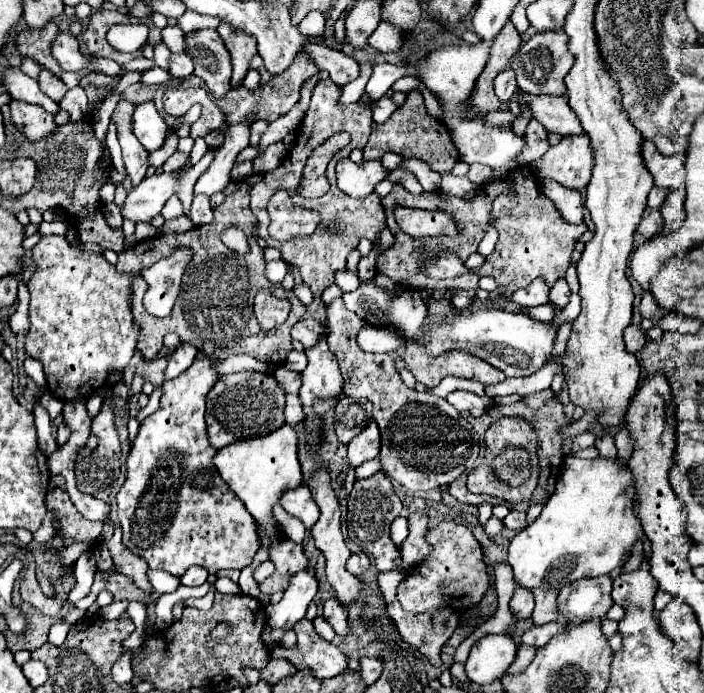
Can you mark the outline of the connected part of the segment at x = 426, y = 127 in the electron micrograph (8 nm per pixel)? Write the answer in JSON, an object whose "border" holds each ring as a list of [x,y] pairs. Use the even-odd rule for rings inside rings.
{"border":[[[420,90],[408,92],[406,102],[390,116],[390,120],[374,126],[370,140],[364,146],[364,160],[378,160],[384,152],[396,152],[400,156],[410,156],[412,150],[428,154],[428,164],[436,172],[450,172],[452,166],[460,160],[458,158],[460,154],[456,152],[456,146],[452,144],[446,126],[426,112]]]}

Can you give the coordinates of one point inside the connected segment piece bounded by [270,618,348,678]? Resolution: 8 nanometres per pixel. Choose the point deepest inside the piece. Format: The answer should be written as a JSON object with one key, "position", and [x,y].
{"position":[313,652]}

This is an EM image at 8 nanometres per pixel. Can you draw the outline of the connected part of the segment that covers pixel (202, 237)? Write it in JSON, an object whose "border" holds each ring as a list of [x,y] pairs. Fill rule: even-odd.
{"border":[[[242,186],[214,210],[214,220],[210,224],[196,226],[196,228],[192,228],[188,232],[180,232],[180,234],[158,234],[150,240],[138,242],[138,244],[134,244],[134,246],[130,246],[118,254],[116,268],[122,272],[136,272],[140,268],[146,268],[146,266],[152,266],[154,262],[158,262],[176,244],[184,244],[184,246],[194,250],[194,258],[192,258],[192,262],[186,270],[186,276],[184,276],[182,292],[174,304],[172,316],[168,316],[168,318],[156,318],[144,310],[143,298],[148,285],[140,276],[134,276],[132,312],[134,312],[134,320],[142,328],[140,340],[138,340],[138,350],[144,354],[146,360],[152,360],[162,350],[162,338],[168,332],[176,332],[180,336],[180,342],[194,344],[200,354],[206,354],[206,358],[212,358],[212,360],[226,360],[232,354],[242,354],[244,352],[244,346],[242,346],[244,340],[260,340],[260,342],[256,342],[256,348],[250,350],[250,354],[256,360],[268,362],[272,366],[284,366],[286,364],[286,356],[292,350],[290,328],[292,328],[292,324],[296,324],[302,318],[302,314],[306,312],[306,306],[296,298],[292,289],[285,291],[281,283],[272,284],[266,278],[262,248],[250,236],[250,230],[252,230],[256,218],[252,214],[248,202],[250,202],[250,186]],[[230,226],[242,228],[248,234],[250,252],[238,254],[238,252],[234,252],[222,244],[220,232],[224,228],[230,228]],[[260,288],[270,288],[274,296],[288,298],[291,303],[288,320],[280,328],[274,328],[270,332],[262,332],[258,328],[258,320],[256,320],[254,308],[252,308],[254,296]]]}

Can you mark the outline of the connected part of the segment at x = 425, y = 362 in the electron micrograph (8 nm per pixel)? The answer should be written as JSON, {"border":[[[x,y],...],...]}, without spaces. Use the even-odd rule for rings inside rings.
{"border":[[[408,342],[402,358],[406,360],[406,368],[416,376],[416,380],[428,388],[436,386],[444,376],[474,378],[486,386],[498,384],[506,378],[498,368],[492,368],[488,362],[464,350],[452,350],[432,358],[424,352],[424,344]]]}

